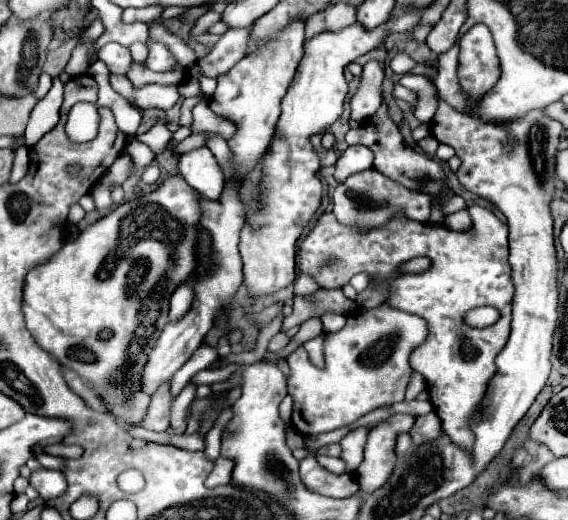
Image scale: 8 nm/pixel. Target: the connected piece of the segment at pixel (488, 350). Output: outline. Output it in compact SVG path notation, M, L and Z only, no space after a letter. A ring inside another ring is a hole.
M476 207L470 209L470 217L474 221L474 233L458 233L448 229L440 223L418 223L406 219L404 215L394 215L384 227L368 229L366 233L354 225L344 225L336 221L334 213L324 213L318 217L314 229L298 243L298 264L302 272L312 275L319 287L327 289L341 288L357 273L368 273L370 281L376 285L388 285L386 303L394 309L418 315L428 323L428 337L426 341L416 347L410 355L410 365L418 371L426 381L426 391L430 395L430 403L444 425L446 435L460 447L468 449L472 445L472 431L468 427L468 419L476 413L480 399L486 393L488 379L496 373L494 359L502 351L510 335L510 311L512 311L512 297L514 285L510 277L508 265L508 227L488 209ZM414 257L428 257L432 261L430 269L424 273L400 273L400 265ZM490 305L500 311L500 321L488 325L484 329L474 329L464 323L464 315L470 309Z

